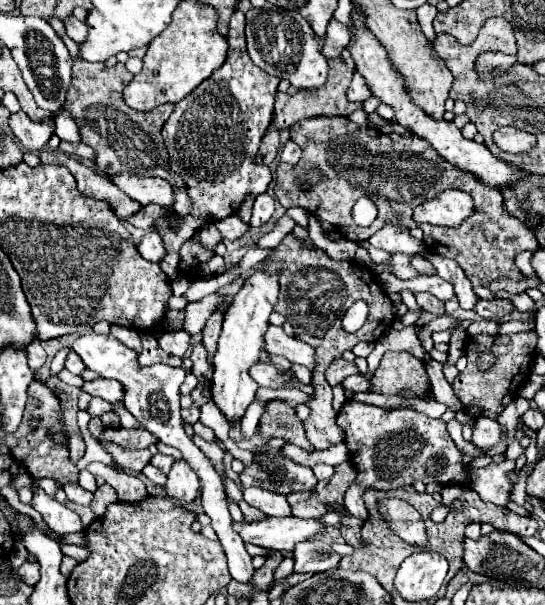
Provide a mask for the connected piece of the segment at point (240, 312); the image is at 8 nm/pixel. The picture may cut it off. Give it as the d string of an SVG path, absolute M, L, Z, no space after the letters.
M254 273L244 283L244 287L236 293L234 303L224 313L218 347L212 357L212 363L214 363L212 401L230 423L242 419L242 415L246 413L250 401L258 391L258 385L248 375L248 369L258 361L258 355L264 347L264 329L268 327L268 317L274 311L276 297L278 297L278 275Z

